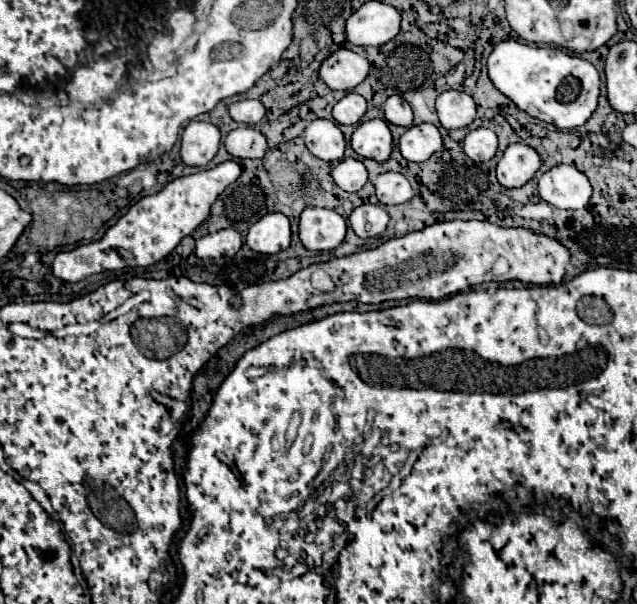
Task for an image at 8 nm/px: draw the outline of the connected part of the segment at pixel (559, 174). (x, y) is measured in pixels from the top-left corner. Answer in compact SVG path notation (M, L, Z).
M559 164L539 178L539 196L559 210L581 210L591 198L591 184L577 168Z

